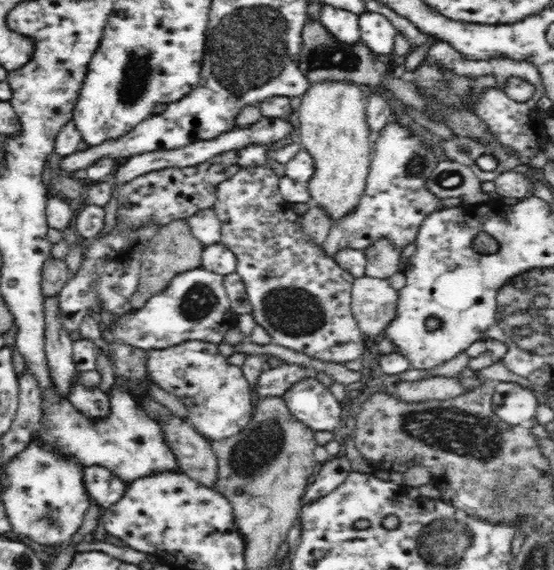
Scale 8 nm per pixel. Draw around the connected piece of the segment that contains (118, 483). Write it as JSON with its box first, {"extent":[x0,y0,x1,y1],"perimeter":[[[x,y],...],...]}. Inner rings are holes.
{"extent":[83,465,128,509],"perimeter":[[[101,465],[85,467],[83,472],[84,484],[91,504],[98,505],[100,509],[114,506],[125,495],[128,484],[115,472]]]}

